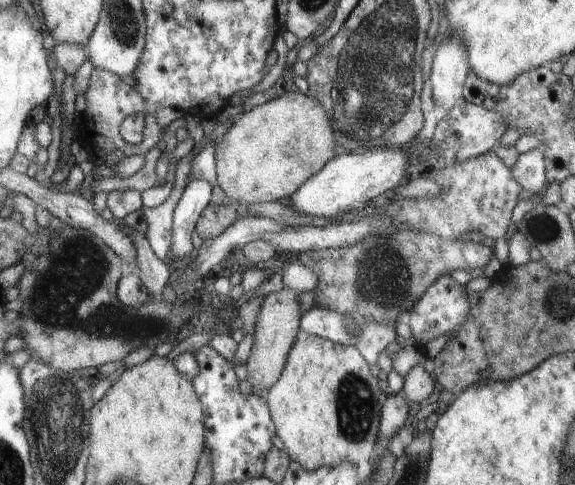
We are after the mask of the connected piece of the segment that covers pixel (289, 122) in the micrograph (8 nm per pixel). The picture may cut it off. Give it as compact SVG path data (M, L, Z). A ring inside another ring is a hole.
M286 92L280 97L275 97L269 101L253 101L246 110L233 119L232 124L227 128L227 131L216 140L213 144L213 160L215 161L215 174L217 185L222 189L222 192L230 199L237 201L244 207L252 207L259 203L272 203L280 200L280 198L290 197L296 190L300 189L305 181L308 181L314 174L319 173L321 169L334 156L334 140L332 138L332 130L328 124L327 114L320 104L315 99L307 98L306 94L300 92Z

